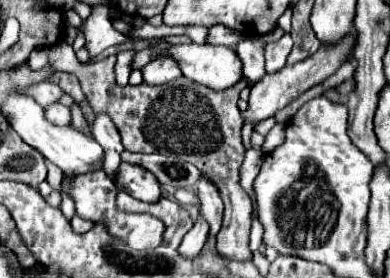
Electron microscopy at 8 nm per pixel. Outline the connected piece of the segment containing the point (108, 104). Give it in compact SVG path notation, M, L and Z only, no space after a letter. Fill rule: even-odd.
M64 40L50 48L50 64L54 64L56 70L74 72L80 78L82 92L94 114L108 114L112 118L126 150L152 154L156 152L156 146L176 148L186 162L194 162L204 176L212 178L224 200L224 224L216 236L216 252L222 258L238 262L252 260L252 252L248 248L252 202L246 190L240 186L240 166L244 162L246 150L240 140L244 118L236 102L242 90L242 82L222 92L190 82L184 76L164 86L118 86L114 76L116 56L106 56L102 60L82 64L78 62L74 48Z

